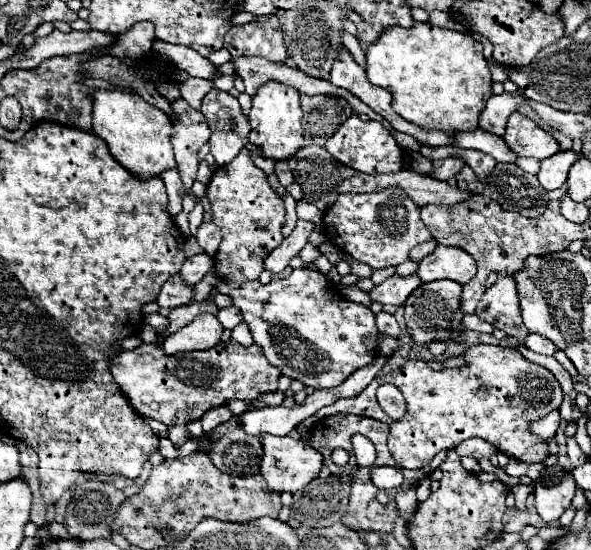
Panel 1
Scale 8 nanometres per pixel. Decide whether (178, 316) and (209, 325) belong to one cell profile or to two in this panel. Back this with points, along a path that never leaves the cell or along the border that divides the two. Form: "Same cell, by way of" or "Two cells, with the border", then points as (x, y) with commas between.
Two cells, with the border (163, 338), (175, 333), (178, 329), (183, 329), (198, 315), (204, 313), (217, 314)

